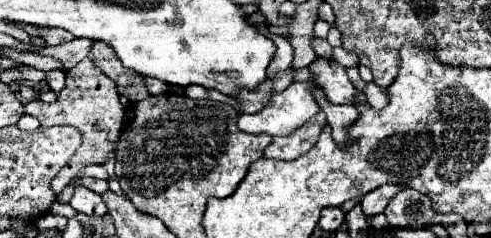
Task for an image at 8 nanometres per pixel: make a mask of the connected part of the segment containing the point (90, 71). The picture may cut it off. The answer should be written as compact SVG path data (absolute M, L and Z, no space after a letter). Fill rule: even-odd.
M90 57L82 59L76 69L66 73L66 87L58 93L56 103L42 103L42 101L30 101L26 103L26 113L36 117L42 127L52 127L52 125L72 125L82 133L82 145L78 153L70 159L66 167L52 179L52 189L56 195L72 181L76 179L84 167L95 164L106 163L108 155L114 151L120 131L122 131L122 121L124 121L124 107L120 103L120 95L116 89L116 83L106 77Z

